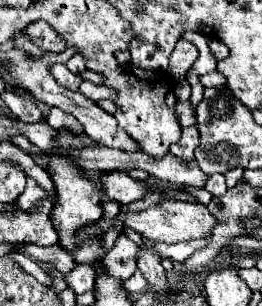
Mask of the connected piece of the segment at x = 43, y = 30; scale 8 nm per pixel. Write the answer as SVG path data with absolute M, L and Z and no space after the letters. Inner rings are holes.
M46 21L30 23L26 27L26 33L32 37L32 41L36 41L36 45L40 45L42 49L48 49L52 53L62 53L66 47L66 41Z

